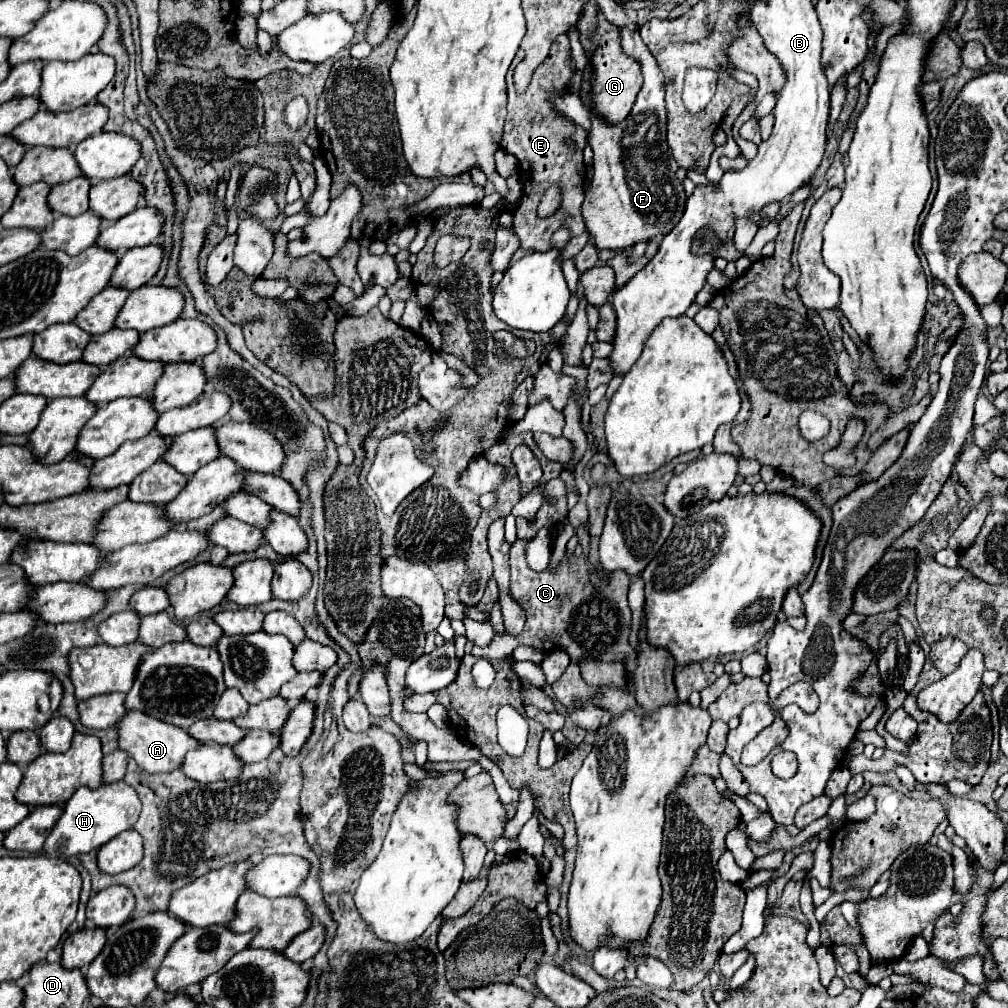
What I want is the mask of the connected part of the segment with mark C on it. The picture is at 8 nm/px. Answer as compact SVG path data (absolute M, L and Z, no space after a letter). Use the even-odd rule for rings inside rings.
M590 537L588 557L572 555L572 559L568 559L564 555L558 569L534 571L528 567L528 561L526 561L526 547L530 541L532 539L516 539L510 549L510 575L512 575L510 595L526 609L524 631L515 637L509 634L495 634L489 646L483 648L474 645L472 655L478 659L500 660L511 655L517 646L528 645L542 653L548 653L554 649L564 649L570 655L570 661L574 665L580 665L580 661L584 661L584 659L594 659L594 661L606 661L606 663L626 661L632 667L636 661L636 649L630 645L630 639L628 639L630 631L632 631L632 611L630 611L630 605L626 599L626 593L630 587L630 575L626 571L604 571L600 567L598 555L596 555L596 537ZM590 575L598 575L602 585L594 587L590 581Z

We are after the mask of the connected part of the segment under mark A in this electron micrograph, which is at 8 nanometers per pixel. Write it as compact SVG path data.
M128 711L120 723L118 723L118 731L120 731L120 741L118 747L128 751L130 757L134 757L134 761L138 763L140 769L144 769L146 773L170 773L182 767L184 757L188 751L202 747L200 741L196 741L192 735L188 735L188 731L176 727L176 725L168 725L164 721L156 721L154 717L148 717L144 713L136 713L136 711Z

